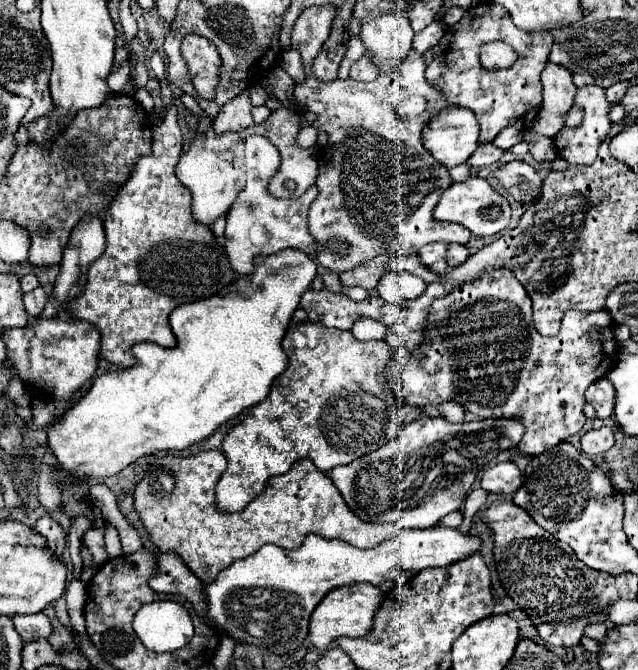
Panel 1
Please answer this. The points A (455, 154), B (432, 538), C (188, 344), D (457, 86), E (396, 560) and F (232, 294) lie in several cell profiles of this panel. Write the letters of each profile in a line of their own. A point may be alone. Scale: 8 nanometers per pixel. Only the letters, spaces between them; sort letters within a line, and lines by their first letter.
A
B E
C F
D

